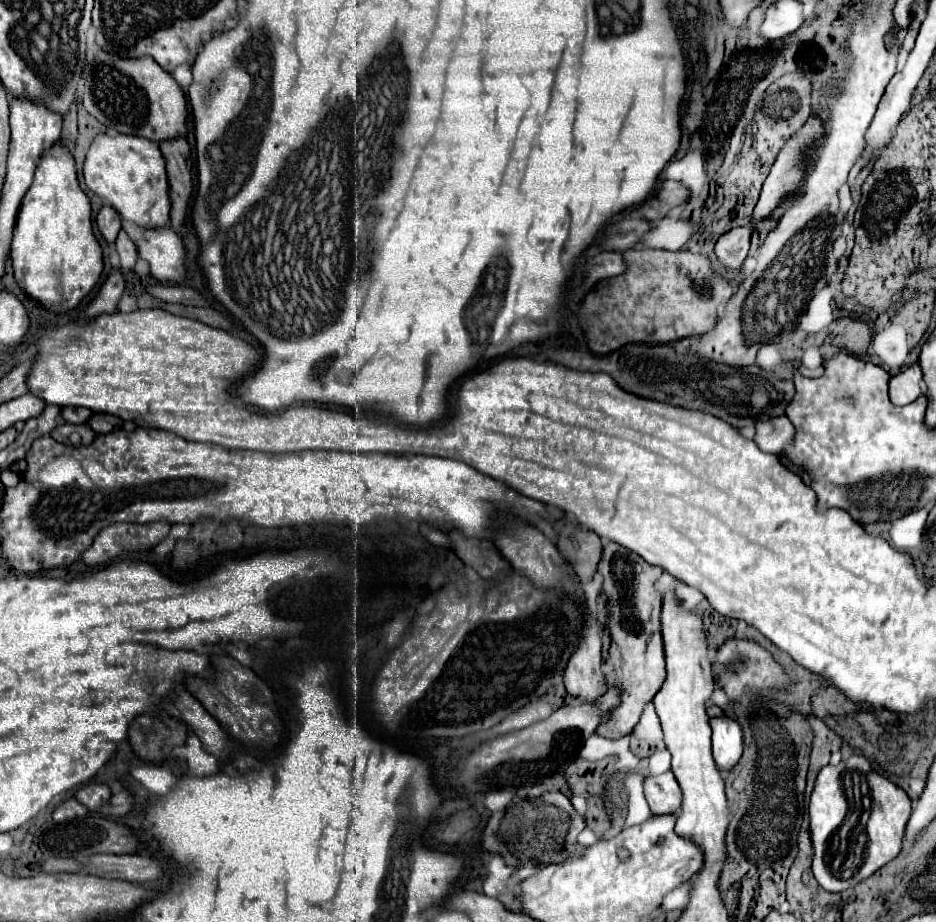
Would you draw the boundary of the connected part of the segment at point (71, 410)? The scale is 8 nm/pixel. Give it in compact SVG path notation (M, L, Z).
M62 407L62 417L66 423L82 425L82 423L88 423L88 419L92 417L92 411L82 407Z

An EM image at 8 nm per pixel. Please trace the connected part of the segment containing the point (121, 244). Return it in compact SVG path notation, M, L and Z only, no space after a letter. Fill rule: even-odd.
M120 231L118 239L116 239L116 249L120 255L122 269L134 269L134 265L138 261L138 247L134 245L134 241L128 237L126 231Z

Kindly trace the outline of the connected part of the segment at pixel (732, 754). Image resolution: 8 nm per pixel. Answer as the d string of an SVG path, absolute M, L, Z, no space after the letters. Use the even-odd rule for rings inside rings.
M730 717L710 719L712 727L712 753L720 771L730 771L742 757L744 741L740 725Z

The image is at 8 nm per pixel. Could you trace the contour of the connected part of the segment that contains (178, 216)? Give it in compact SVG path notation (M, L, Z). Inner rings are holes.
M174 139L168 143L160 143L160 149L168 161L168 177L170 177L170 199L172 199L172 229L182 235L186 209L190 197L194 193L194 159L188 141Z

